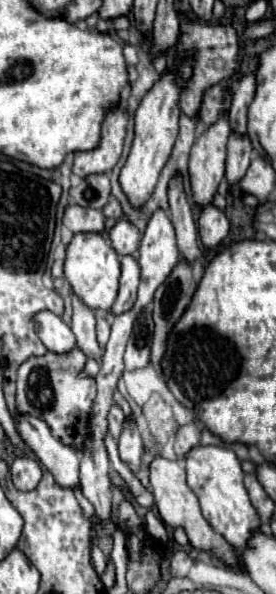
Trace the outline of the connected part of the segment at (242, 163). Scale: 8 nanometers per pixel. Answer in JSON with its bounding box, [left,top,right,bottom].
[225,133,251,187]

